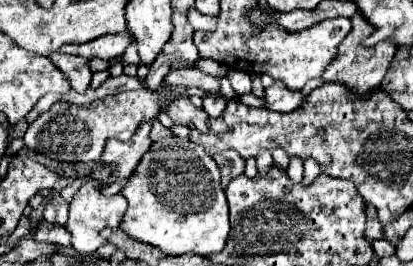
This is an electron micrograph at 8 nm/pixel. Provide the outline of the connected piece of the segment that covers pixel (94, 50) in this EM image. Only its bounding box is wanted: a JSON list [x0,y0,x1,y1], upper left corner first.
[62,32,130,60]

